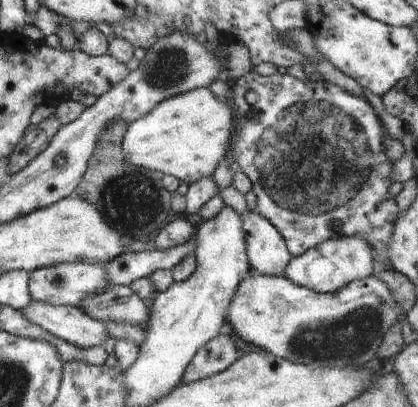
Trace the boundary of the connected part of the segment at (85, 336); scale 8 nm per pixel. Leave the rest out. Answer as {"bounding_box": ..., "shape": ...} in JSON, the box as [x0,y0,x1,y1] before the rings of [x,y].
{"bounding_box":[21,302,109,349],"shape":[[[32,302],[21,310],[30,324],[36,324],[52,336],[68,341],[81,349],[102,347],[109,337],[105,323],[94,320],[75,306],[62,306],[49,302]]]}

